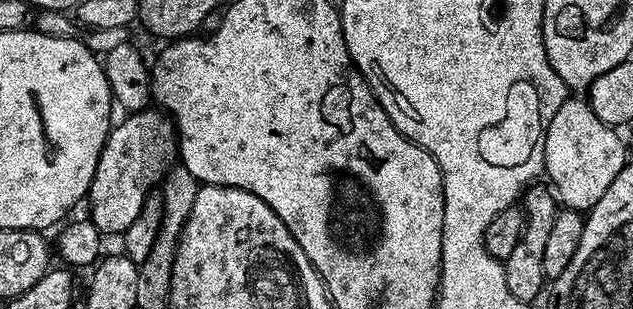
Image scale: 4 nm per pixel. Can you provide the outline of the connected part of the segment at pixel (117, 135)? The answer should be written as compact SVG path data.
M161 110L131 112L122 119L126 120L119 124L117 121L110 129L88 193L88 219L107 237L117 237L136 222L136 214L140 214L151 191L150 184L157 185L176 160L174 122L167 113Z

